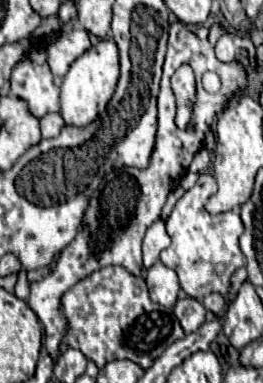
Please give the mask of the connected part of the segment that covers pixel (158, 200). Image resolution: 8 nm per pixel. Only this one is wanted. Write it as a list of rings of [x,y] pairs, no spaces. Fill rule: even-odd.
[[[173,23],[169,29],[169,41],[167,41],[167,55],[163,63],[163,77],[161,77],[161,89],[157,95],[157,145],[153,147],[153,157],[149,161],[147,169],[115,169],[113,177],[105,181],[105,185],[91,197],[89,209],[85,209],[85,229],[77,233],[75,241],[71,241],[55,259],[55,265],[49,273],[49,277],[43,277],[41,281],[31,283],[31,295],[27,299],[29,307],[39,317],[43,329],[45,329],[45,349],[57,361],[61,355],[59,347],[65,337],[67,321],[61,313],[61,297],[81,279],[85,279],[89,273],[95,273],[107,265],[121,265],[133,275],[143,275],[141,265],[141,241],[145,235],[145,229],[159,219],[161,209],[167,201],[169,191],[179,183],[183,173],[187,173],[187,167],[193,159],[193,155],[203,147],[205,131],[215,123],[215,117],[227,107],[227,103],[235,97],[235,93],[243,93],[247,89],[247,71],[241,61],[221,63],[215,57],[215,43],[217,39],[227,33],[223,25],[211,25],[209,37],[205,41],[197,39],[193,31],[189,31],[183,23]],[[181,63],[187,63],[195,71],[197,81],[197,93],[193,103],[193,129],[177,129],[175,116],[177,101],[171,91],[171,75],[175,73]],[[205,71],[215,71],[221,77],[221,89],[219,93],[205,93],[201,85],[201,75]]]

